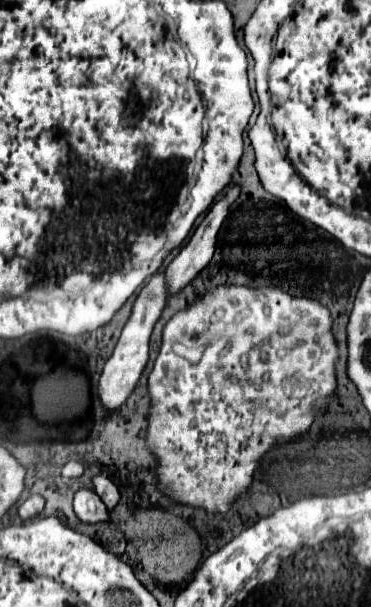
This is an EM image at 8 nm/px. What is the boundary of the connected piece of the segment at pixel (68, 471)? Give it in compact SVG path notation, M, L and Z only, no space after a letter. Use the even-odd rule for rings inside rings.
M69 460L65 466L63 466L63 476L65 478L79 478L83 474L83 464L77 462L77 460Z

